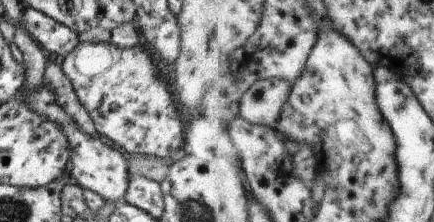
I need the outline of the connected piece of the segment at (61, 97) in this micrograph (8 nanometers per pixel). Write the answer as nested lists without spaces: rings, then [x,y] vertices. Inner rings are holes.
[[[47,61],[44,77],[42,81],[56,93],[56,103],[66,109],[66,113],[72,117],[72,121],[78,125],[78,129],[90,137],[97,136],[95,123],[84,107],[79,105],[74,88],[70,79],[64,75],[61,65],[52,61]]]

